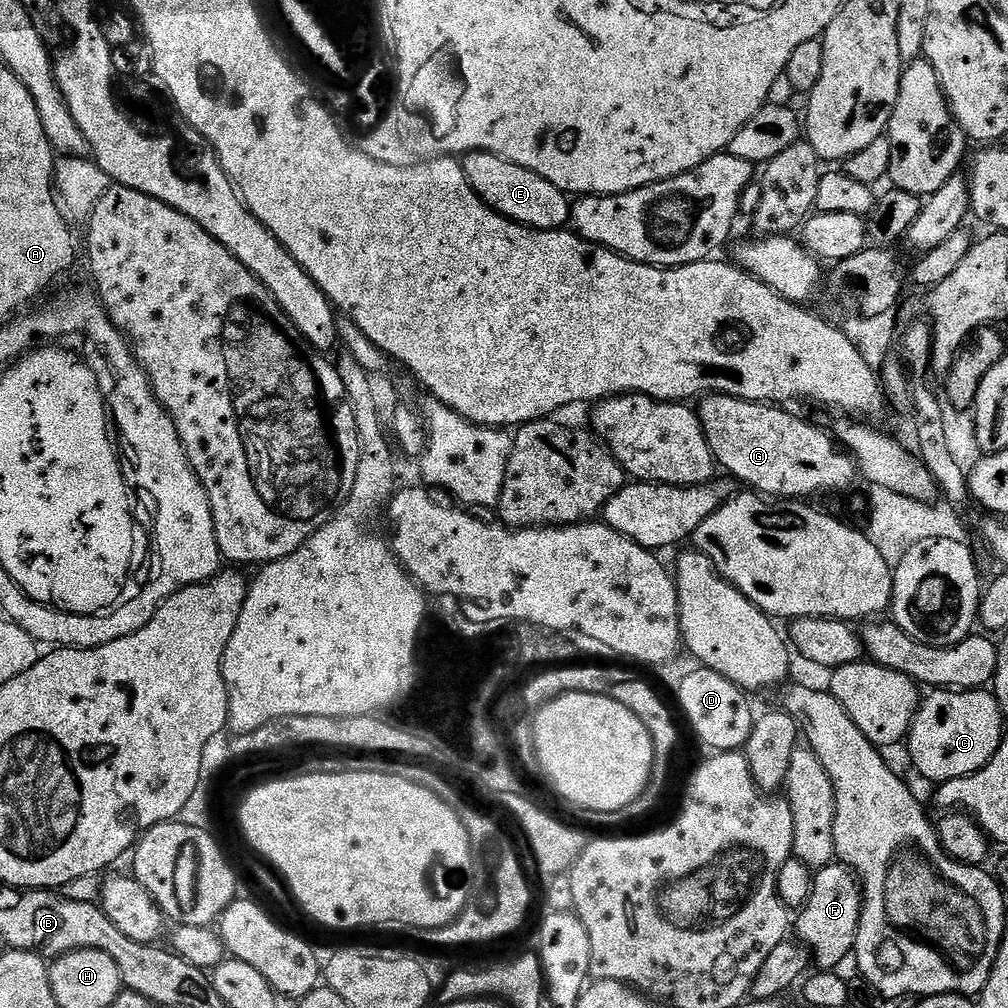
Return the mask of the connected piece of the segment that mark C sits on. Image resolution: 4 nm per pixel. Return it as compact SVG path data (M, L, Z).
M936 690L929 696L908 731L906 749L913 766L936 786L985 768L1006 735L1006 716L995 696L988 690Z

